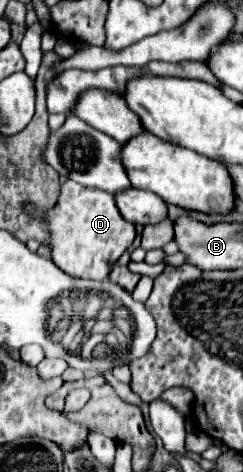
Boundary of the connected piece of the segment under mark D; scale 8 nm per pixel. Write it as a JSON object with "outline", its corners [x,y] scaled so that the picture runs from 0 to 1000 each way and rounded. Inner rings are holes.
{"outline":[[[267,383],[251,392],[243,422],[193,451],[169,451],[128,430],[95,434],[111,456],[136,456],[193,472],[193,485],[210,494],[210,544],[226,549],[226,561],[292,587],[424,595],[556,506],[556,477],[498,460],[457,409],[342,396],[309,383]]]}

